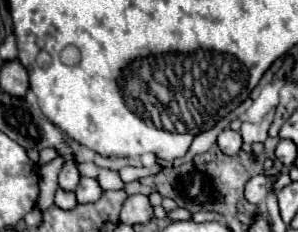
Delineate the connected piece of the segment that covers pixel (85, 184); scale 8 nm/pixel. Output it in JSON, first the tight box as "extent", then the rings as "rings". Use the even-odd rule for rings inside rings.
{"extent":[75,177,103,203],"rings":[[[81,177],[75,195],[77,195],[77,203],[93,203],[95,199],[99,199],[99,195],[103,193],[103,189],[99,187],[97,179],[91,177]]]}

